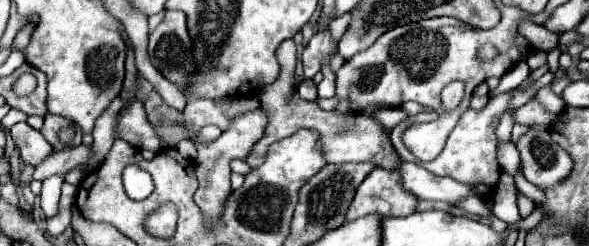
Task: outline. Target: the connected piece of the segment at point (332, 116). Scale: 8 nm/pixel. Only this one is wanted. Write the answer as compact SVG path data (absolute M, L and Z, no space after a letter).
M286 39L278 49L276 49L276 59L280 63L280 75L272 85L266 85L260 91L262 103L270 109L270 121L268 127L262 135L262 139L252 147L250 155L246 157L246 163L256 169L264 163L264 157L268 153L268 147L282 137L290 137L298 129L314 129L320 135L322 151L324 151L324 161L326 163L348 163L348 161L372 161L384 169L396 169L396 163L400 161L396 151L392 149L388 133L380 127L378 121L372 117L366 117L362 113L344 113L338 115L334 111L324 111L318 107L316 101L306 101L298 95L296 85L294 85L294 67L296 67L296 45L292 39Z

